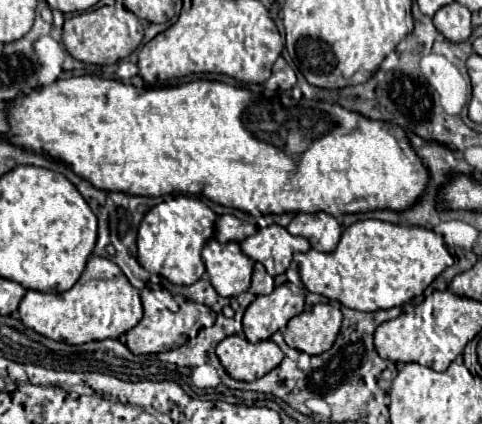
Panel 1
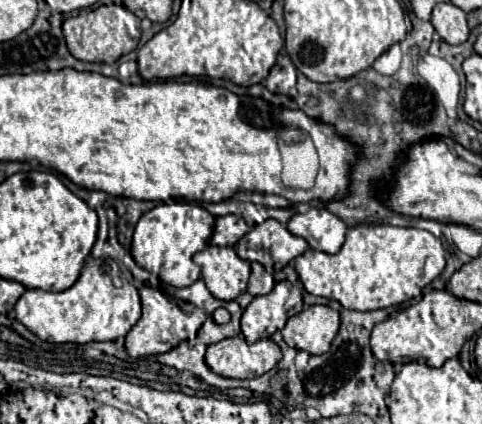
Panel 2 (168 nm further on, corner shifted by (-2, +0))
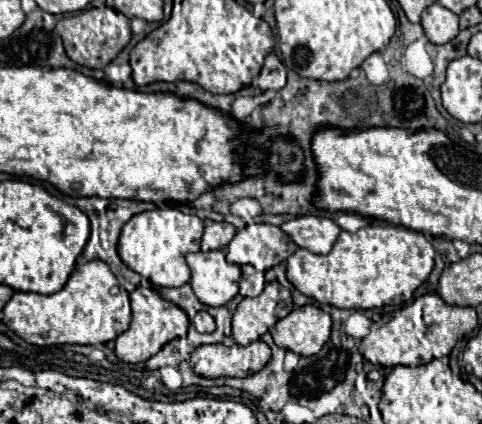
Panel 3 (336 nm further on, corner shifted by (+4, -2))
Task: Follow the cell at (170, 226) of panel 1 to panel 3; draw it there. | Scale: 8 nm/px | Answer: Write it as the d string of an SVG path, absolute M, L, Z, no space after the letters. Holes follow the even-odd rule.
M166 207L134 215L124 227L118 241L120 259L138 275L158 287L182 287L190 281L190 267L184 259L188 251L200 251L204 223L196 215L186 215L180 209Z

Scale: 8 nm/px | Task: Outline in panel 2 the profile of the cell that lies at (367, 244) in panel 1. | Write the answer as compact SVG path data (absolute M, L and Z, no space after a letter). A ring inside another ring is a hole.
M356 225L336 255L308 249L294 259L304 289L338 301L346 309L374 311L422 297L422 289L446 267L442 241L430 231L394 225Z

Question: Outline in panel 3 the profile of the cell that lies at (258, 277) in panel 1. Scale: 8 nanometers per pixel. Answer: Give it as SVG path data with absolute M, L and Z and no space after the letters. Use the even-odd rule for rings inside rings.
M242 265L242 279L240 279L240 295L242 297L256 297L264 289L264 273L256 271L252 265Z

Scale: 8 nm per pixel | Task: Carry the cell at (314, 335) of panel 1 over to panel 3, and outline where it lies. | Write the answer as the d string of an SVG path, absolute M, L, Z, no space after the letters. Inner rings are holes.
M304 305L280 319L272 329L274 343L296 355L316 355L330 339L332 319L320 307Z

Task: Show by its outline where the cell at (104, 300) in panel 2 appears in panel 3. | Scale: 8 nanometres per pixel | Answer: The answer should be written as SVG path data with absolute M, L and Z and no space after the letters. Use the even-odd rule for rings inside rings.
M86 261L76 263L66 285L52 295L38 295L38 293L14 293L12 299L4 307L4 323L12 329L18 337L32 345L100 345L116 339L124 333L130 325L130 299L128 291L118 287L118 279L110 271L104 261Z

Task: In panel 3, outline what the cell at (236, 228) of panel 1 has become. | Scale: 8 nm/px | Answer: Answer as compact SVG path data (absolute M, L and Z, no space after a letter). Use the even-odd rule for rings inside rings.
M204 221L204 237L202 237L202 251L212 249L226 249L226 245L236 235L236 227L230 223L216 223L216 221Z

